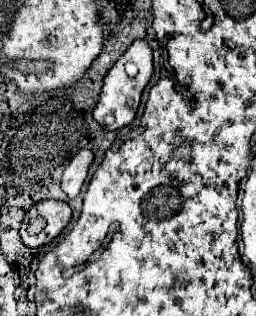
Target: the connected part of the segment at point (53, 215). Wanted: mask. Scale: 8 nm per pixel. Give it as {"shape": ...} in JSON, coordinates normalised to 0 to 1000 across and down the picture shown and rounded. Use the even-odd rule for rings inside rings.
{"shape":[[[160,633],[160,639],[145,639],[129,658],[113,658],[98,671],[98,696],[82,709],[90,772],[113,778],[113,785],[145,785],[145,778],[191,772],[215,747],[238,741],[238,728],[270,709],[270,696],[277,696],[277,658],[270,658],[262,639],[238,639],[238,633]],[[137,677],[168,684],[184,696],[184,715],[145,747],[113,747],[98,734],[98,715],[105,715],[113,690],[129,690]]]}

